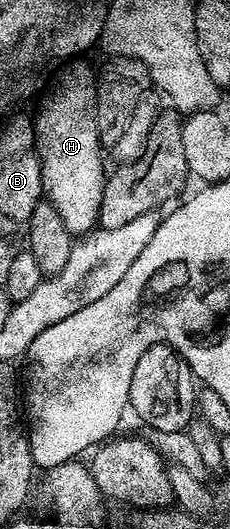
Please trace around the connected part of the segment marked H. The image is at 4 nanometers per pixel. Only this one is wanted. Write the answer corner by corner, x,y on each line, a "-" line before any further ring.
74,60
62,70
58,83
50,90
50,95
42,102
38,115
33,115
34,149
38,155
38,163
42,169
42,192
45,201
60,212
60,220
64,220
64,228
75,236
85,236
98,226
100,204
104,196
108,169
102,163
104,146
99,141
97,126
97,88
96,70
84,63

